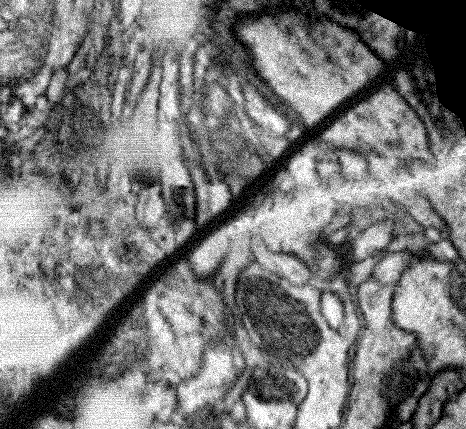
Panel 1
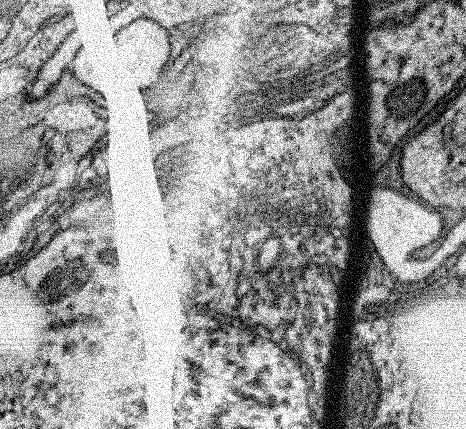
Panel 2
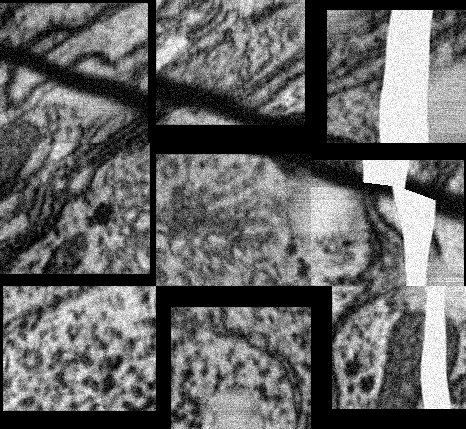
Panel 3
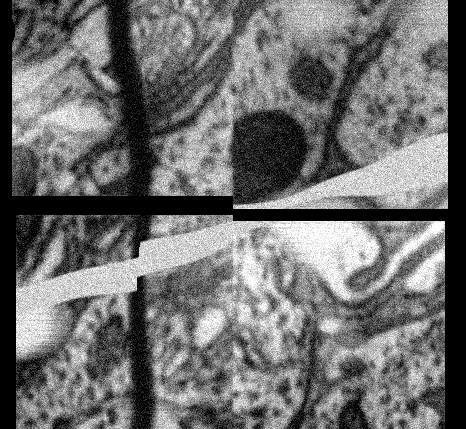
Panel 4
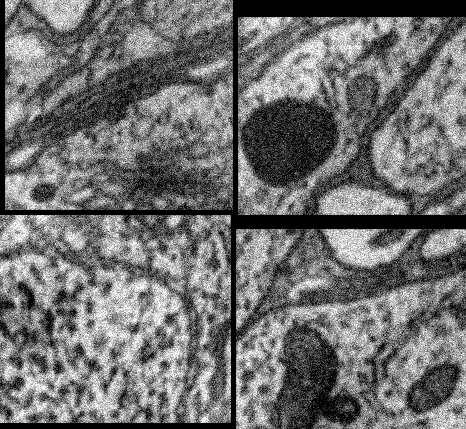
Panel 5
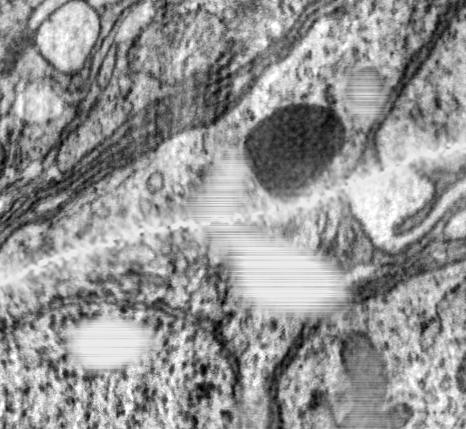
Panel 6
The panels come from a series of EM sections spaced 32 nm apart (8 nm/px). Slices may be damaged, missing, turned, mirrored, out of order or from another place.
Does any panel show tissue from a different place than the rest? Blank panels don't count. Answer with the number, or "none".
1

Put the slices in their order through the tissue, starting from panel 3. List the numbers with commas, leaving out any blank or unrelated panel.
3, 5, 2, 6, 4

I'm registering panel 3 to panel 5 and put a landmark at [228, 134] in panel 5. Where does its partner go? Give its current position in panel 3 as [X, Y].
[254, 164]

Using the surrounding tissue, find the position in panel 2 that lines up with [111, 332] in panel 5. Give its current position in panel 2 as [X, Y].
[183, 378]

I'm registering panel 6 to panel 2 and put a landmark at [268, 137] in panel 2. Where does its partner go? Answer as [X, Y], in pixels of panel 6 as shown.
[180, 155]

